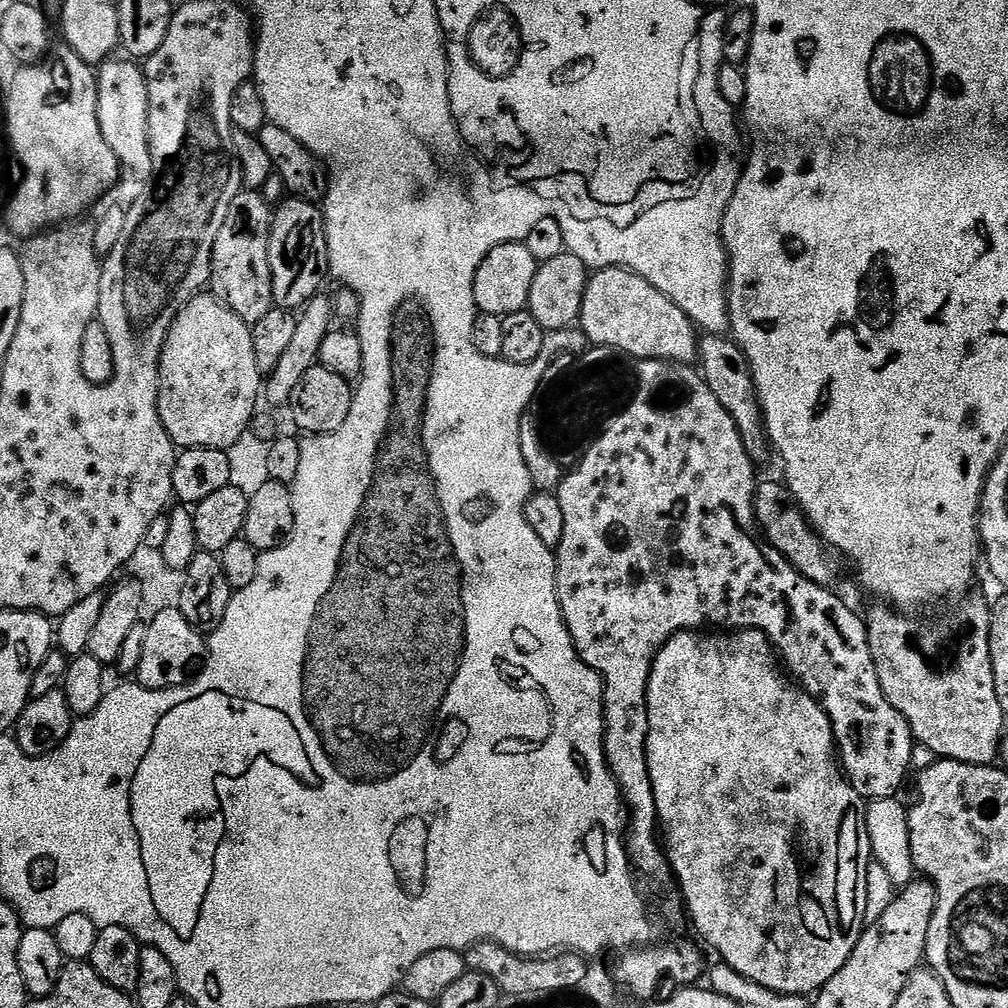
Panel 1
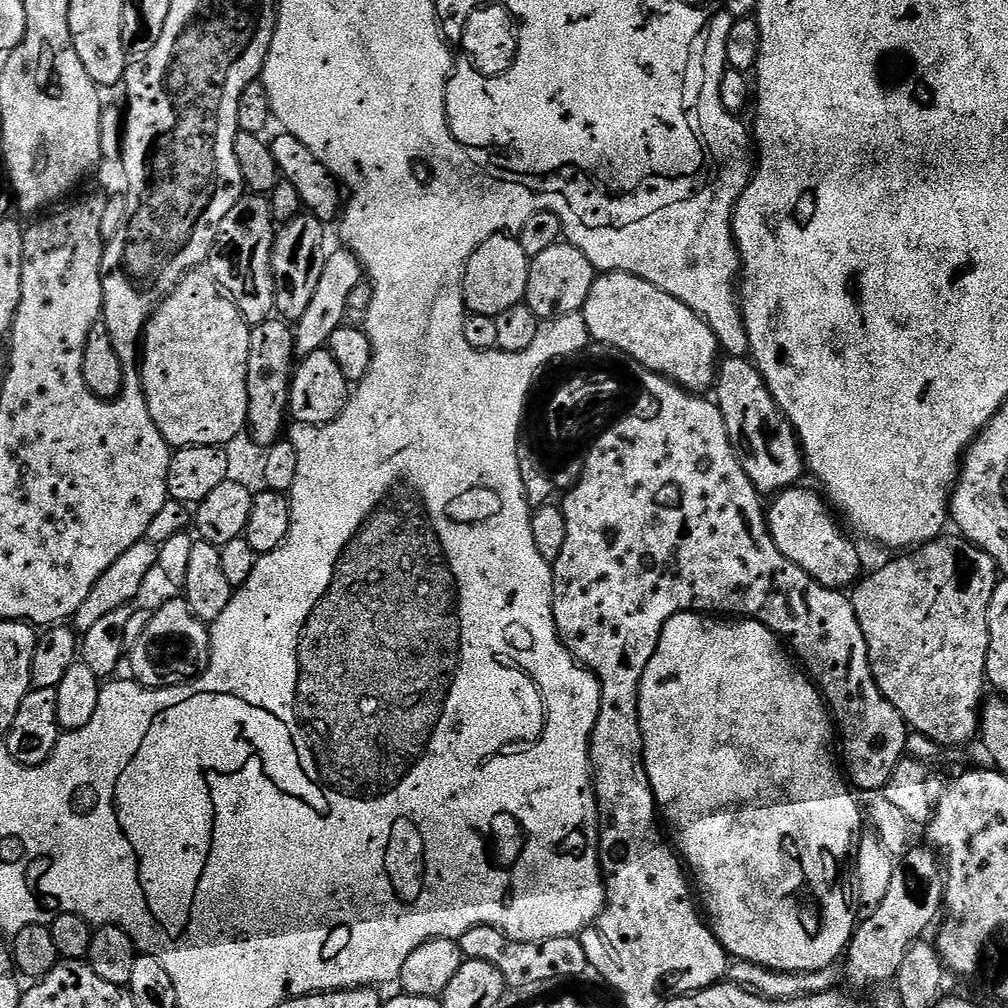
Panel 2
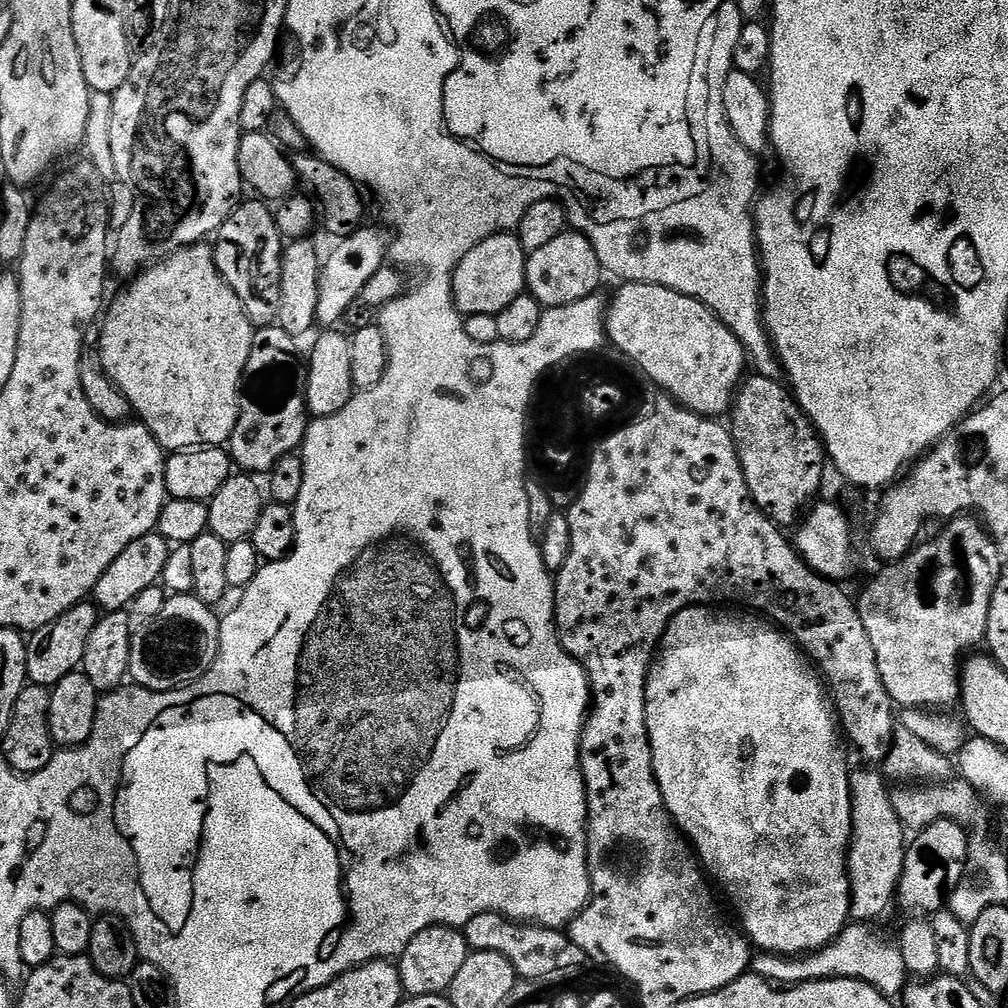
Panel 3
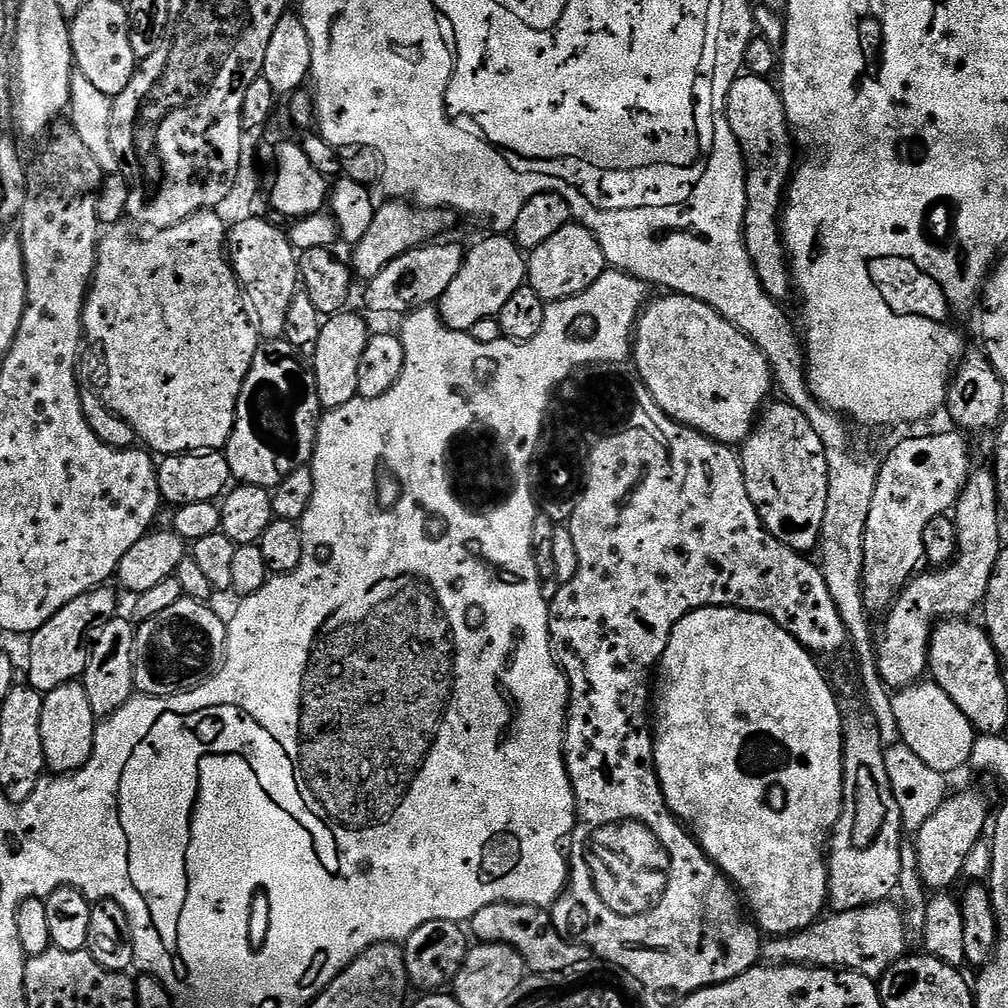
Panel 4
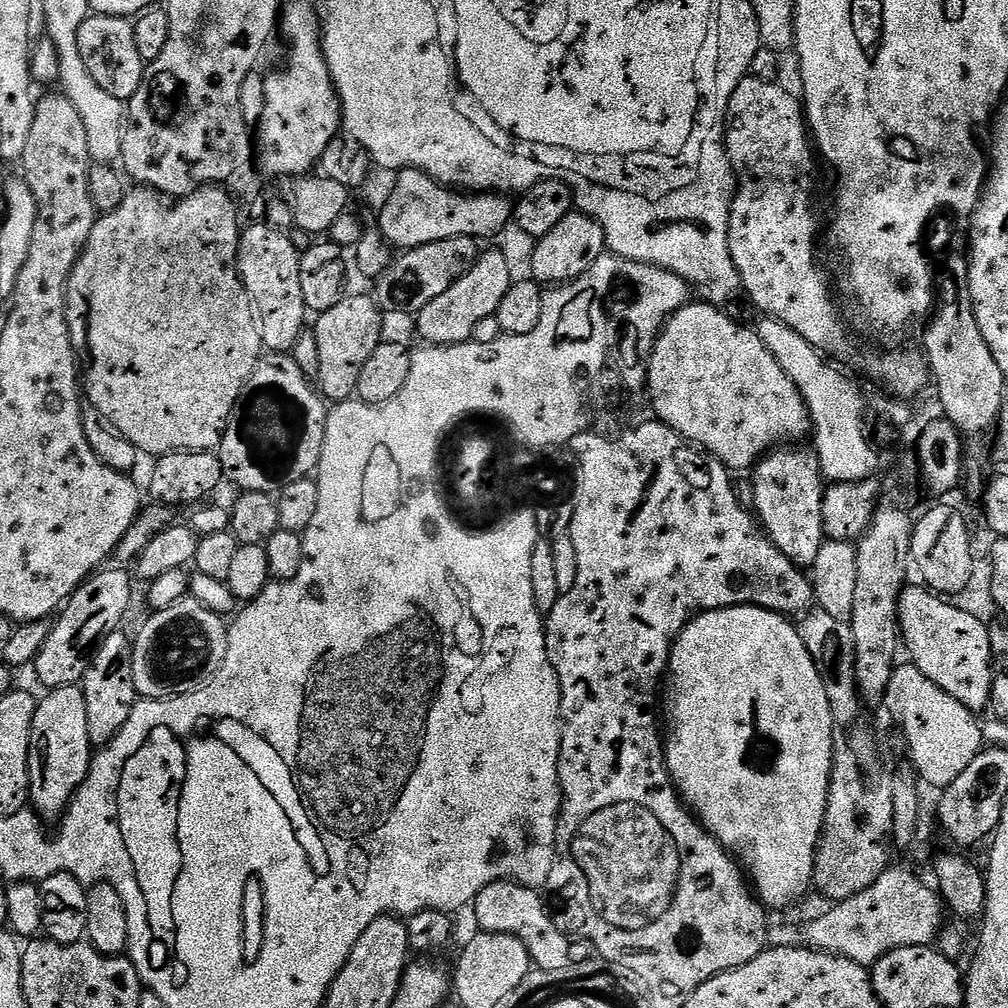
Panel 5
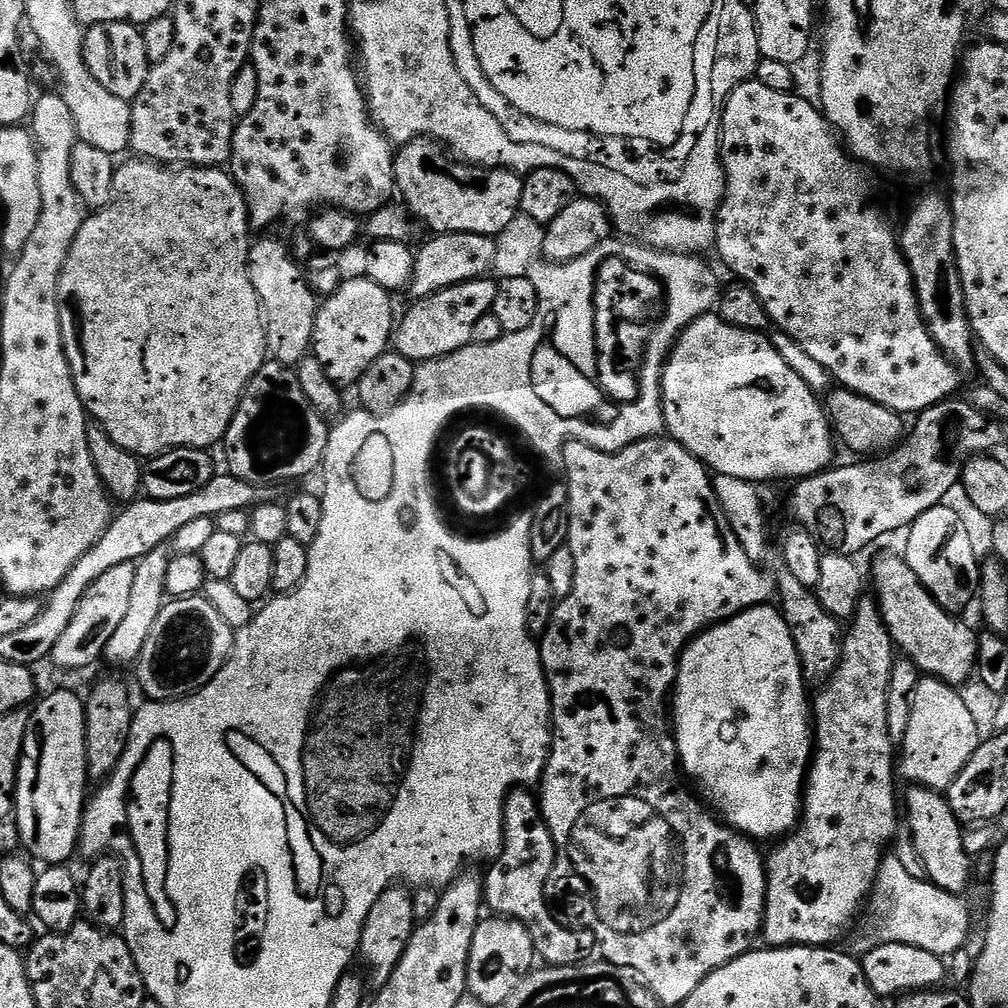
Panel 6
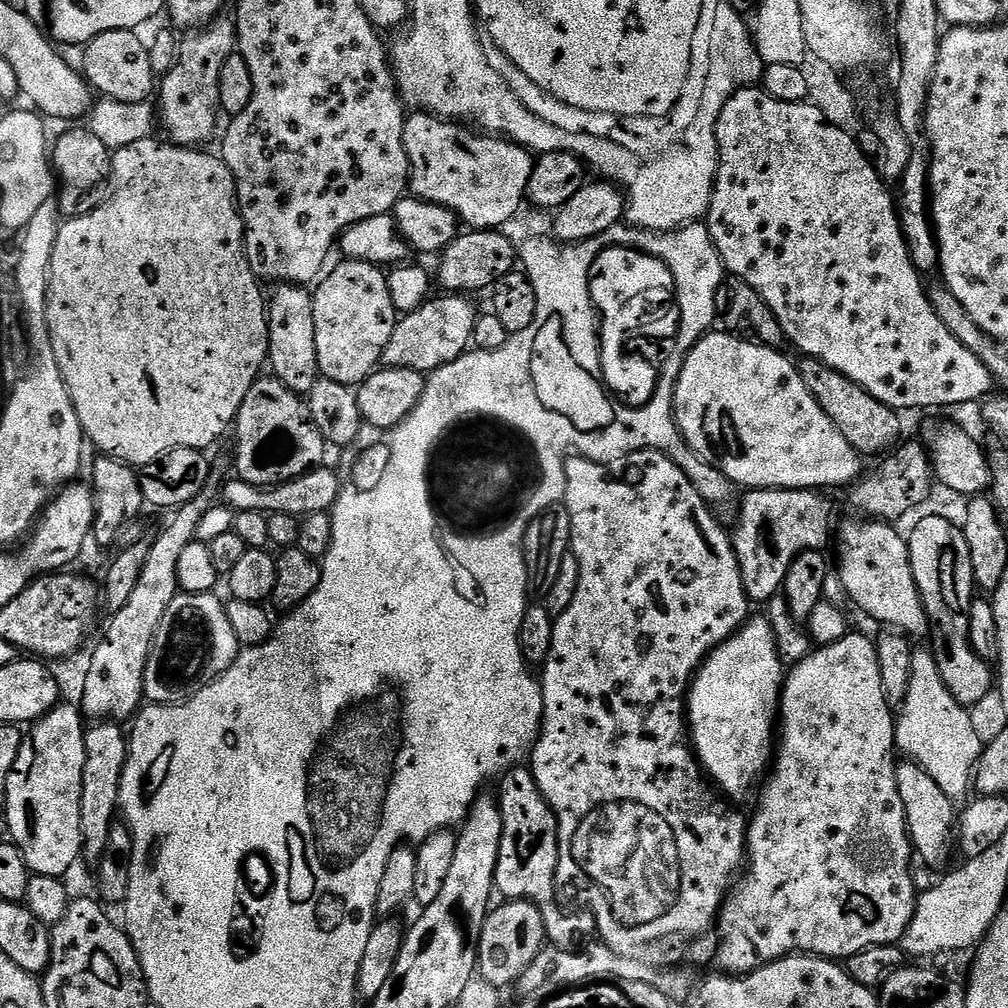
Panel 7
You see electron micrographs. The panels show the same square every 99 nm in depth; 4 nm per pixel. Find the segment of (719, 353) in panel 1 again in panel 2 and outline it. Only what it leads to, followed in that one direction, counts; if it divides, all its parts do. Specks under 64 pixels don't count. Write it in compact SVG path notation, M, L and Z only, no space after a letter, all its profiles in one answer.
M728 356L718 364L718 375L714 385L714 403L722 410L726 422L726 434L730 434L730 442L734 446L736 456L740 460L742 470L750 478L750 482L761 494L777 494L784 489L801 483L800 475L805 475L806 461L804 450L800 447L800 439L792 423L784 417L784 412L778 406L776 399L770 394L764 375L756 369L751 359L743 356Z

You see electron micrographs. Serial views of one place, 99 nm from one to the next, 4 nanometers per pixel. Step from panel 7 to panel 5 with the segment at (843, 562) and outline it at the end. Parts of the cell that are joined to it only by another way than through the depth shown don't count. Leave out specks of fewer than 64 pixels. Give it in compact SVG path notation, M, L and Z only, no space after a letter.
M905 587L900 595L900 634L903 647L908 647L911 663L934 686L946 690L950 698L958 698L962 706L980 714L991 702L994 657L990 646L988 625L960 610L956 603L948 604L943 595L927 587Z

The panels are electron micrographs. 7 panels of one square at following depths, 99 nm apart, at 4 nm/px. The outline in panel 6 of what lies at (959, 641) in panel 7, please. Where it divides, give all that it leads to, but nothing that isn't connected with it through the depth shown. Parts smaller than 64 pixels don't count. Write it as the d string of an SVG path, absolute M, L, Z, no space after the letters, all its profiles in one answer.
M945 506L931 508L912 523L912 527L907 529L907 536L908 541L904 544L902 555L908 562L908 568L914 570L914 574L918 574L922 586L945 610L953 614L963 613L964 608L977 595L980 587L981 561L976 558L973 547L970 546L970 537L966 534L966 526L962 524L961 519Z

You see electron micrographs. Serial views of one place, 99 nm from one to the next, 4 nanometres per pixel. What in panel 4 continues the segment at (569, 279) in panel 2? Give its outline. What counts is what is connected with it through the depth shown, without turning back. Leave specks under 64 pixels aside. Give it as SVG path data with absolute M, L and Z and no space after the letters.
M569 222L558 230L558 234L546 238L542 246L531 249L527 257L527 287L534 290L545 302L565 300L577 296L587 290L591 284L609 267L608 259L602 254L602 246L598 246L598 238L581 224Z

